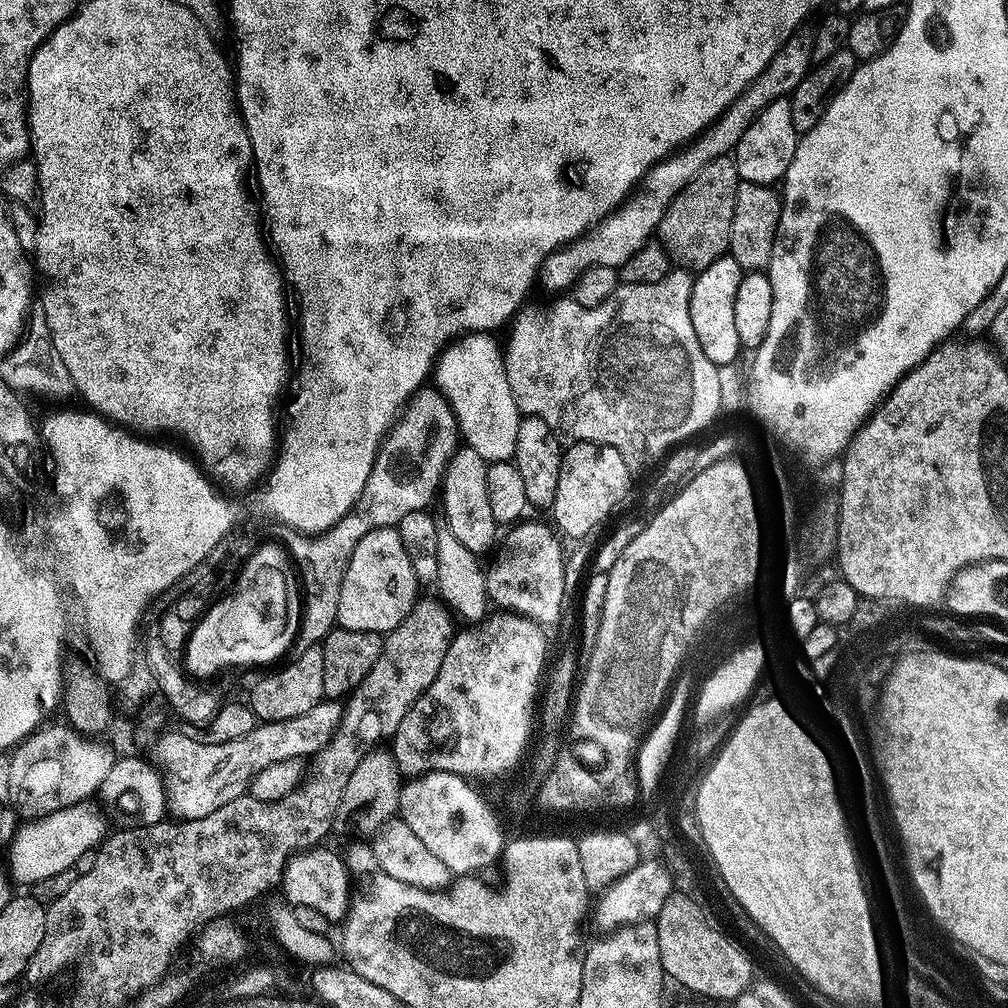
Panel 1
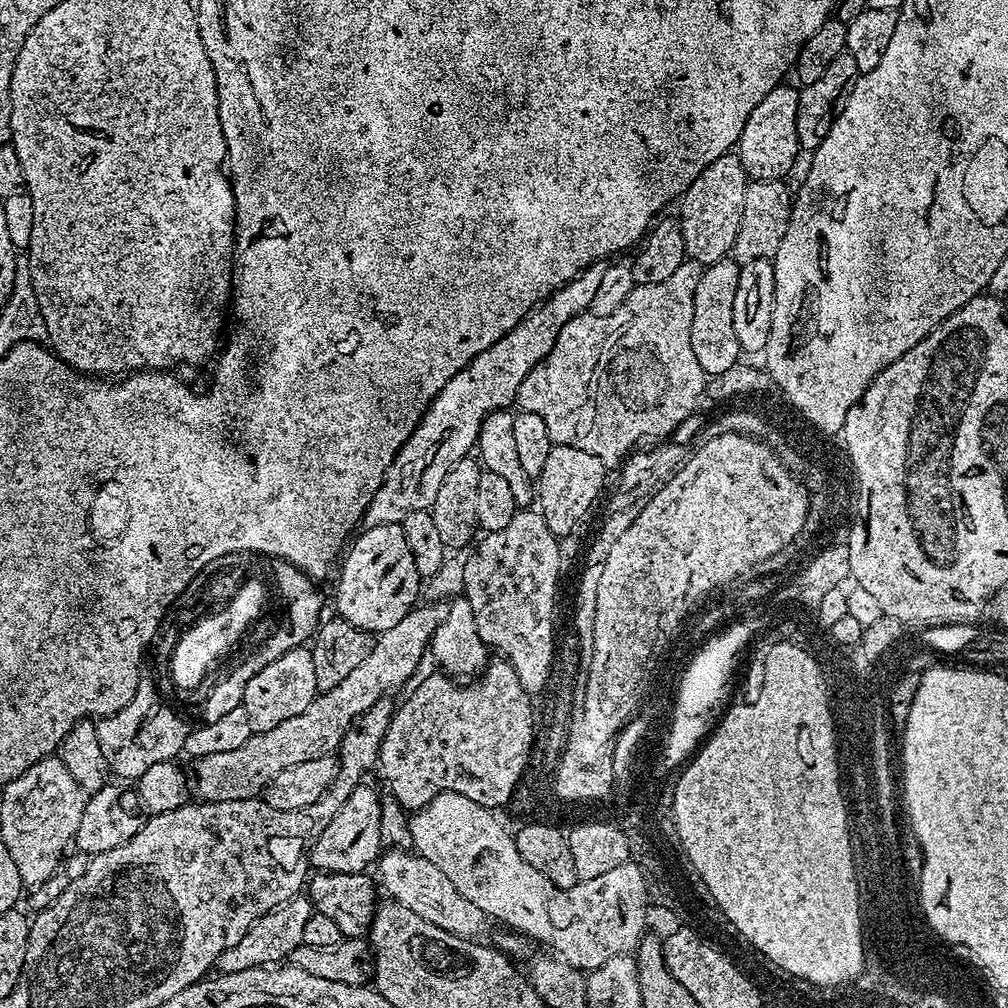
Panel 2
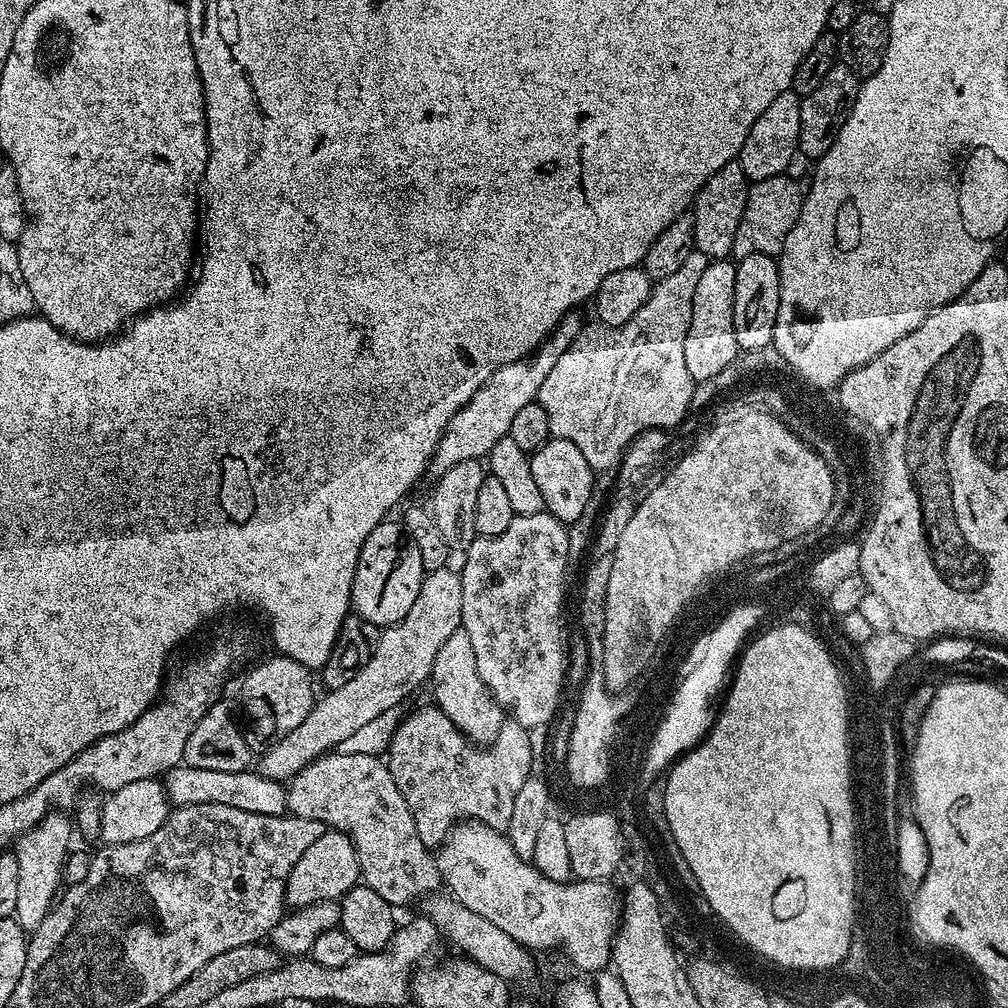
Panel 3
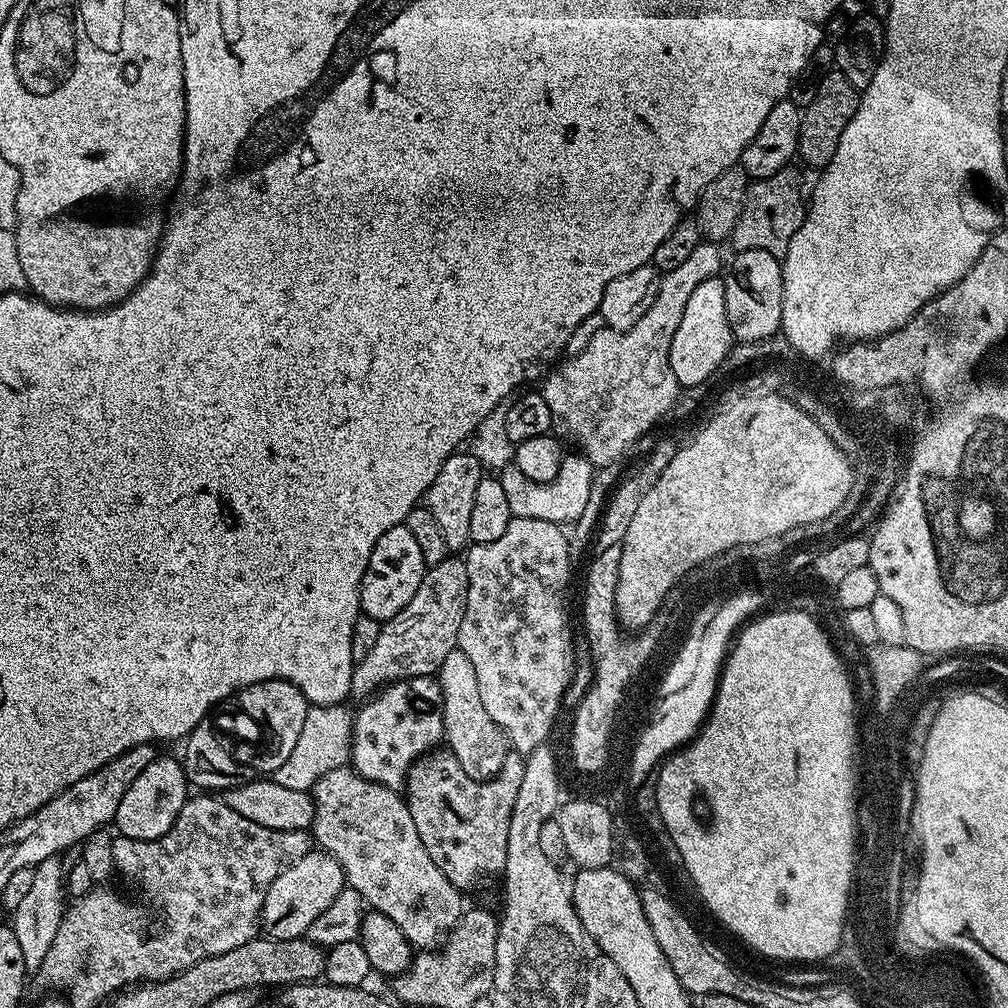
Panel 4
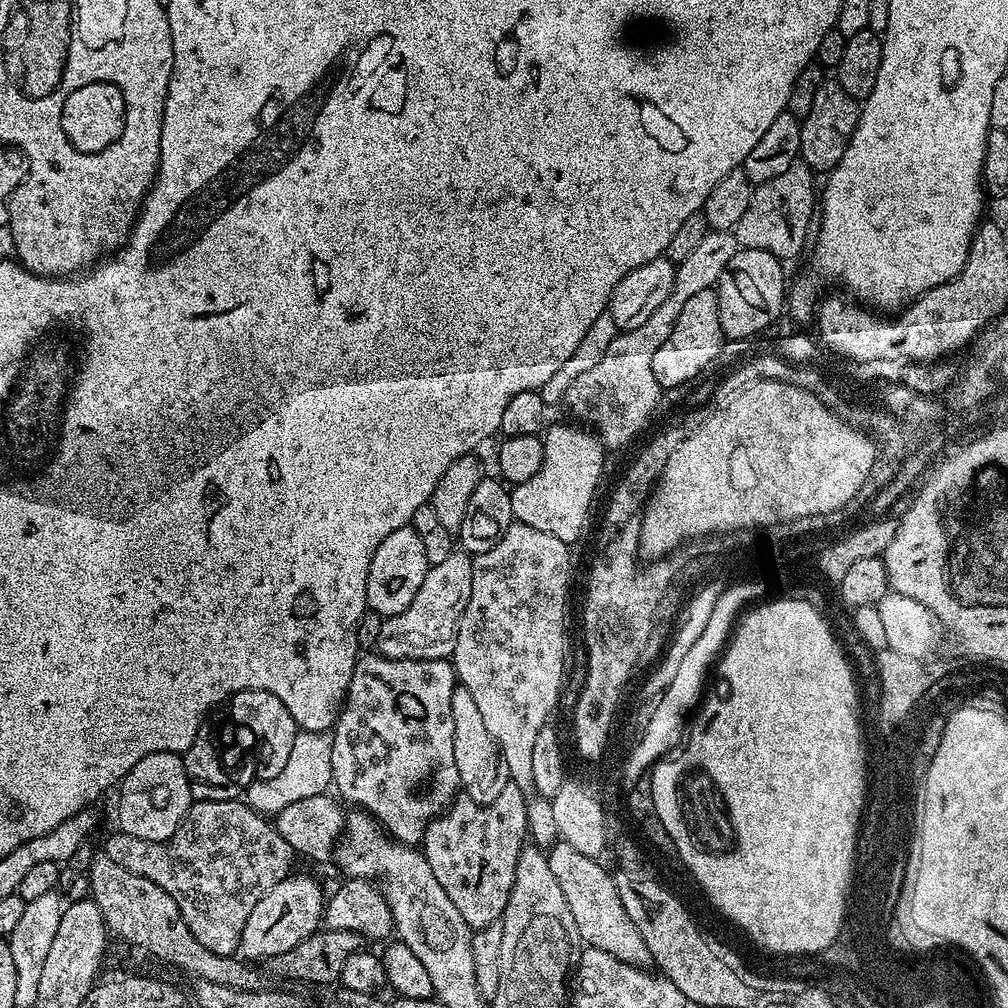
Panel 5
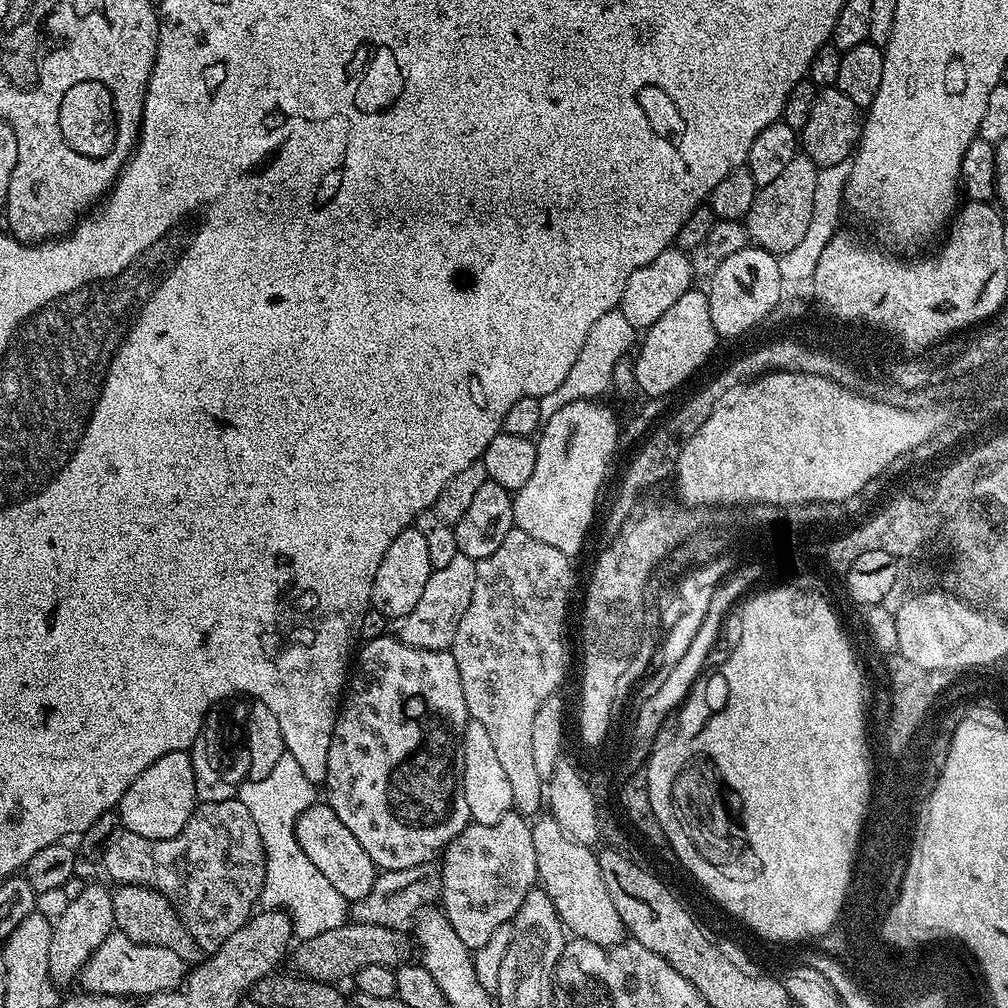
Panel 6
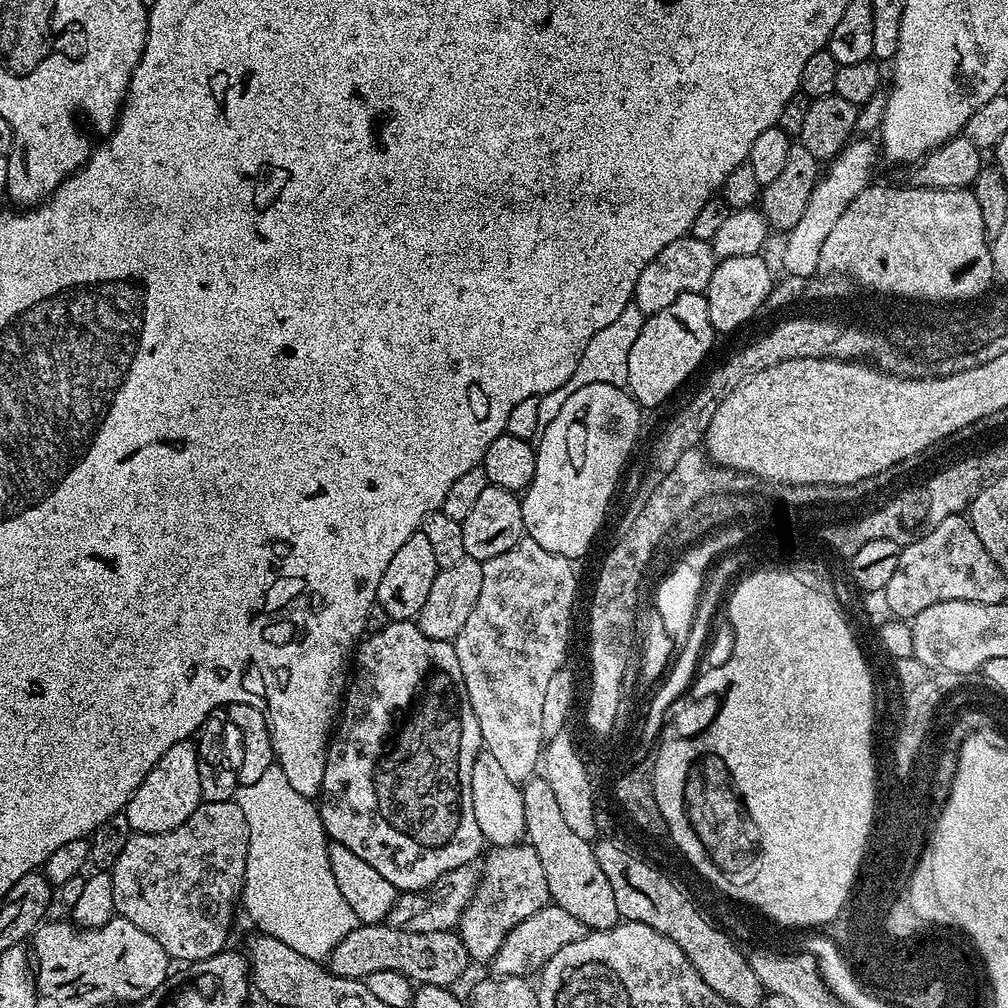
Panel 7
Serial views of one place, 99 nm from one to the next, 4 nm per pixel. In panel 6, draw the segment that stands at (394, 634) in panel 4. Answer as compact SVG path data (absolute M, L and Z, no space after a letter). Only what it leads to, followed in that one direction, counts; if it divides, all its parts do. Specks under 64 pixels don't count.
M455 556L450 566L433 568L430 582L426 582L426 587L422 589L422 598L418 598L418 606L414 606L414 610L410 610L410 614L406 614L401 620L395 621L394 632L398 639L415 648L451 649L454 634L458 634L458 622L462 622L466 606L470 606L475 577L476 561L468 556Z

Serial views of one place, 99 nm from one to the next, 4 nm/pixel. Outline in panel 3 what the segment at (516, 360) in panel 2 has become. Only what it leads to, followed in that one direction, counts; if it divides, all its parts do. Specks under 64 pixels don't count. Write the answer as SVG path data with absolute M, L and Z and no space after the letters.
M576 310L567 312L557 322L555 330L541 342L539 348L531 356L494 370L492 377L478 390L478 394L474 394L474 398L470 398L470 402L466 402L466 406L462 406L462 410L458 410L458 414L450 418L438 442L436 452L432 456L430 472L433 477L438 478L446 474L446 470L450 470L450 466L458 466L458 462L487 457L494 442L508 435L510 422L514 422L515 416L525 406L537 403L542 390L542 382L546 382L558 358L562 358L562 354L570 350L574 338L578 338L578 334L586 326L585 321L580 321L580 314Z

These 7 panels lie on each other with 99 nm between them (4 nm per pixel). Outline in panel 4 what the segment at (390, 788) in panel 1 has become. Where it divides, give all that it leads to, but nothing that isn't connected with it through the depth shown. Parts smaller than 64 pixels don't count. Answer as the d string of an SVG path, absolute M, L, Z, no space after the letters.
M307 852L305 856L298 858L298 862L282 870L282 874L274 878L274 882L270 882L270 890L266 890L266 898L260 911L259 927L263 935L275 940L301 939L307 933L310 922L314 922L314 918L318 918L318 914L322 914L322 910L326 910L326 906L334 902L334 898L338 898L345 886L342 866L330 852Z

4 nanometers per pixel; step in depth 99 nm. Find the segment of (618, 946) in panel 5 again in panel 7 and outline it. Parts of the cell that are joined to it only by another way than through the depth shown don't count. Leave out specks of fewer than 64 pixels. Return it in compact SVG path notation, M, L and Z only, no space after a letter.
M537 774L522 785L522 803L525 806L525 832L527 843L542 861L542 871L546 874L546 886L551 903L562 906L578 922L582 922L593 932L601 932L621 923L622 917L618 910L618 902L614 902L614 890L602 866L598 866L598 858L594 858L594 847L589 841L578 838L569 829L557 797L544 780Z

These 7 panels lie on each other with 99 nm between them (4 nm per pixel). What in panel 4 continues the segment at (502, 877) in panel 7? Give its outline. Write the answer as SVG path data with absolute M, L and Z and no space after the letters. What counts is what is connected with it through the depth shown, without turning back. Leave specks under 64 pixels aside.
M433 750L412 763L406 781L406 803L410 818L414 818L414 826L418 829L418 838L422 838L422 846L426 846L426 854L430 854L434 866L438 866L438 870L442 870L442 874L450 878L454 887L467 890L491 876L499 877L503 873L506 862L506 834L510 834L510 814L508 810L504 812L502 808L496 808L496 804L482 806L480 792L518 792L521 789L524 761L525 757L521 753L509 751L502 770L498 770L498 774L488 780L470 778L470 774L462 770L458 758L454 758L454 754L447 750Z

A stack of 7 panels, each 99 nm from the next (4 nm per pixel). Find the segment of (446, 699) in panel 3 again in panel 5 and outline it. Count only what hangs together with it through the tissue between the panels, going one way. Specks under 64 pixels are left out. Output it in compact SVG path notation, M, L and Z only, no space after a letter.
M458 686L454 690L450 707L454 713L454 762L458 766L463 795L478 805L489 804L502 794L502 790L506 790L510 782L508 767L500 753L500 746L490 734L490 730L486 730L486 722L468 688Z

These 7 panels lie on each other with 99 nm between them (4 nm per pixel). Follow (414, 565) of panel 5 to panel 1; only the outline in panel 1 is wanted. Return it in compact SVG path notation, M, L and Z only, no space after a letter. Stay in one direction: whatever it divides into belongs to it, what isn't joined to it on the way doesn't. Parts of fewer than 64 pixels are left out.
M399 527L370 530L346 566L342 586L338 590L338 614L336 622L346 630L370 630L387 634L393 632L410 613L418 599L418 581L414 566L402 546Z

